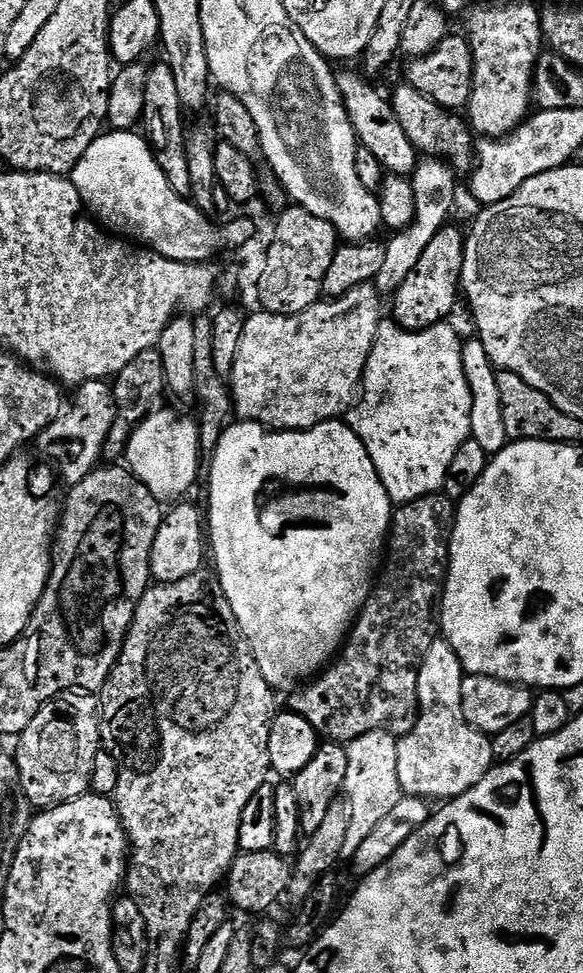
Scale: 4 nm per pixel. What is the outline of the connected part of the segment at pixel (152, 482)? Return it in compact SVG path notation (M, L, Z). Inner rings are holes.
M163 408L151 412L132 429L126 449L126 467L142 482L142 486L146 486L146 490L150 490L150 494L154 494L156 500L180 502L195 486L196 475L200 472L199 426L193 417L191 420L188 416L179 416L172 408Z

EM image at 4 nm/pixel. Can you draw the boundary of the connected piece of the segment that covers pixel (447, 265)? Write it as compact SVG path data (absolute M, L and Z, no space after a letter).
M445 226L434 234L434 242L422 250L422 258L418 258L418 266L410 270L409 277L394 294L396 300L392 304L391 319L408 332L421 332L435 324L445 323L448 315L456 308L456 296L461 295L460 271L464 261L464 242L466 239L463 231Z

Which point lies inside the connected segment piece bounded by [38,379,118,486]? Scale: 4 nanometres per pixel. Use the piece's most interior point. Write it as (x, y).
(76, 439)

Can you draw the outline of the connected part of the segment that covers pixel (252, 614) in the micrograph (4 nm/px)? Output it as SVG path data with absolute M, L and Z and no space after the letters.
M343 419L327 420L318 426L307 428L305 432L273 430L262 424L255 424L252 420L232 422L225 428L210 462L212 486L208 492L208 508L206 507L206 534L210 539L211 559L212 556L216 559L215 575L230 602L230 610L234 610L234 618L242 634L252 647L254 658L262 670L262 678L266 678L273 690L291 689L315 677L339 653L356 617L364 609L368 595L372 593L378 579L378 569L386 552L386 541L392 526L393 502L386 494L386 486L382 486L382 478L378 478L378 470L362 438L358 438L352 425Z

